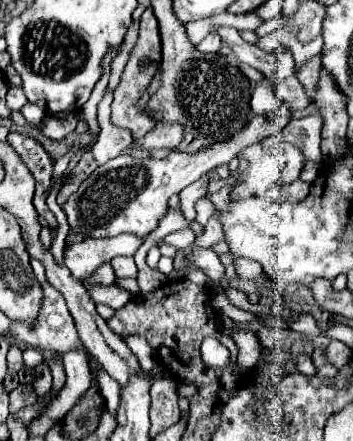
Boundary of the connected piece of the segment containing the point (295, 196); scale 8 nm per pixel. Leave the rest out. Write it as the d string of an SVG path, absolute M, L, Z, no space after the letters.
M296 180L290 186L282 186L282 198L288 200L288 202L300 202L300 200L304 200L310 194L310 188L312 188L310 182Z

